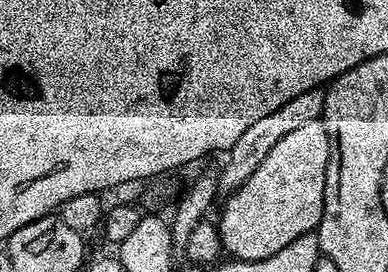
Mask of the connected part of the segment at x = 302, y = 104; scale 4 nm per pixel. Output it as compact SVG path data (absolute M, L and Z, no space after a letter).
M315 87L306 89L306 93L298 93L298 97L274 109L274 113L266 113L266 117L254 121L254 125L250 125L250 129L245 129L242 137L238 137L238 141L234 141L232 148L223 156L224 167L219 168L220 195L224 197L233 195L242 185L246 185L254 169L258 169L258 165L266 161L266 153L270 153L270 149L274 149L274 145L278 145L282 137L287 137L293 129L299 129L301 125L306 125L309 121L321 118L323 113L324 91Z

